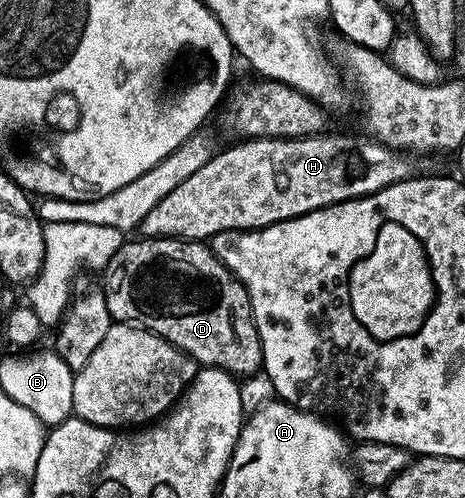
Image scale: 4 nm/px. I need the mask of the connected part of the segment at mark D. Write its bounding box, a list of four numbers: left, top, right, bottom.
[103,237,262,377]

